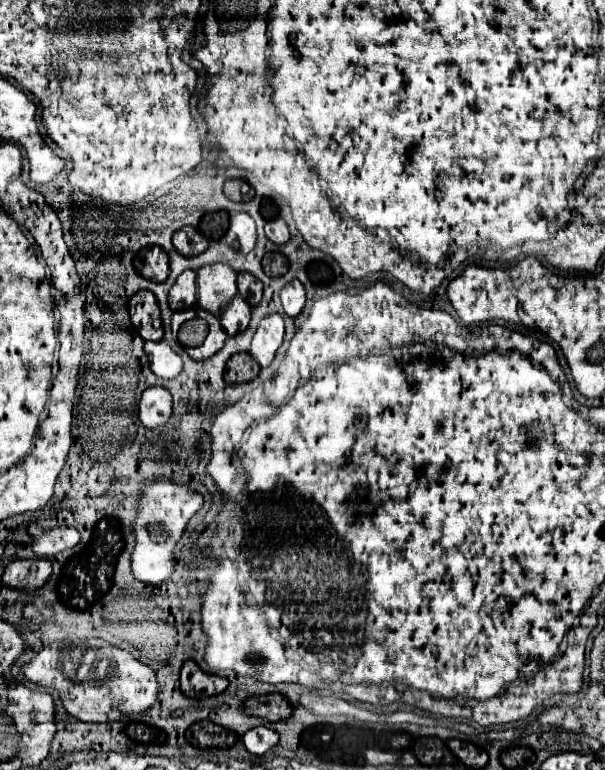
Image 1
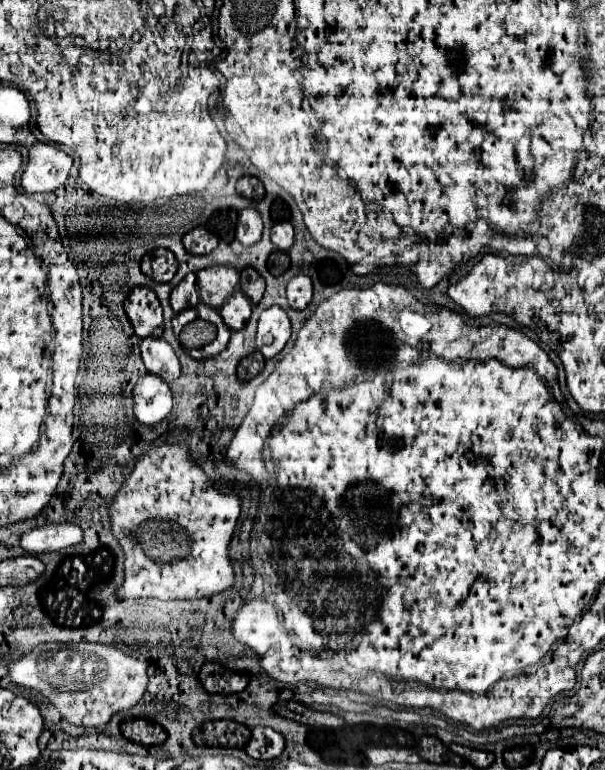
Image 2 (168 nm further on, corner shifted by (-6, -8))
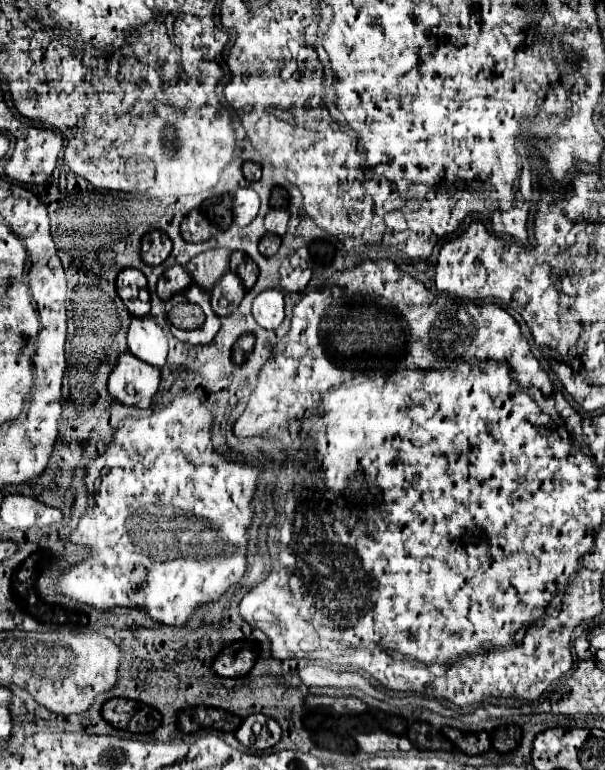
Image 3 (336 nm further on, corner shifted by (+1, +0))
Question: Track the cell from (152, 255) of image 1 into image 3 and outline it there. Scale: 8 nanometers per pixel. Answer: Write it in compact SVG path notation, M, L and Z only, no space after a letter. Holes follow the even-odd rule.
M148 231L142 237L142 259L148 265L160 265L172 251L172 241L164 231Z

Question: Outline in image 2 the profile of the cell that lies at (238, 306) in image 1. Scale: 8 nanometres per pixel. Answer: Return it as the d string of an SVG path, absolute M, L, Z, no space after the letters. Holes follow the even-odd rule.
M235 289L227 303L221 307L221 317L231 331L239 331L251 317L251 301L241 289Z

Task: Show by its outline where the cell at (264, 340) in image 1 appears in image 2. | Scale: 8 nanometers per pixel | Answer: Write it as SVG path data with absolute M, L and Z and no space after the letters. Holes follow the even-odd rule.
M277 305L265 309L259 317L259 329L257 329L257 337L255 337L257 351L265 359L271 359L277 353L281 353L281 349L285 347L289 337L291 337L291 323L289 323L289 317L285 315L285 311Z

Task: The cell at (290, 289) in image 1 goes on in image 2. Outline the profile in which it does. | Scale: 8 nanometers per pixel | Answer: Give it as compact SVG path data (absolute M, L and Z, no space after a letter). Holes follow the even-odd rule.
M297 275L289 281L287 285L287 301L293 309L303 311L313 295L313 287L311 287L311 279L307 275Z

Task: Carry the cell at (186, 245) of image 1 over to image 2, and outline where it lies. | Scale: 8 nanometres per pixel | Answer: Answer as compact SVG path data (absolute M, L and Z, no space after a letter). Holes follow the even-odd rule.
M195 227L183 237L183 245L191 255L207 255L217 247L217 243L219 239L213 233L209 233L205 227Z

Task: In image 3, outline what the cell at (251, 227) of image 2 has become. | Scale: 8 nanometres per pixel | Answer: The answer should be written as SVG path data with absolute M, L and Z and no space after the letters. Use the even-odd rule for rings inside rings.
M250 187L238 189L234 195L234 217L238 225L248 225L256 215L258 215L260 199L258 193L252 191Z

